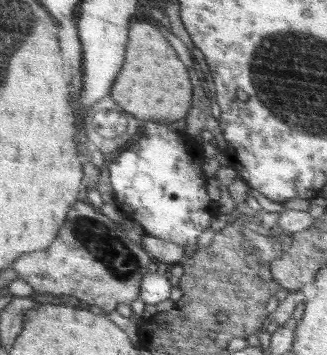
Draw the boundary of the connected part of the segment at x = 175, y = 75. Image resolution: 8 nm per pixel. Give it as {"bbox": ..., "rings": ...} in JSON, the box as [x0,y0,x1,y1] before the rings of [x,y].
{"bbox":[111,20,193,124],"rings":[[[139,20],[131,26],[130,45],[127,45],[126,48],[125,65],[119,72],[118,79],[115,80],[111,97],[128,114],[145,122],[153,120],[164,124],[173,123],[183,119],[191,109],[191,105],[193,105],[193,84],[189,81],[189,73],[187,73],[185,65],[177,59],[169,41],[151,23]]]}

